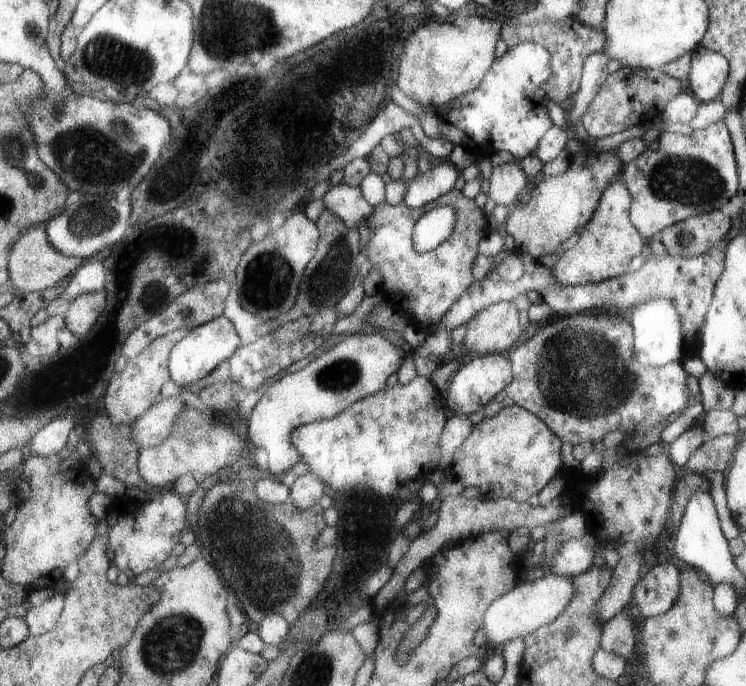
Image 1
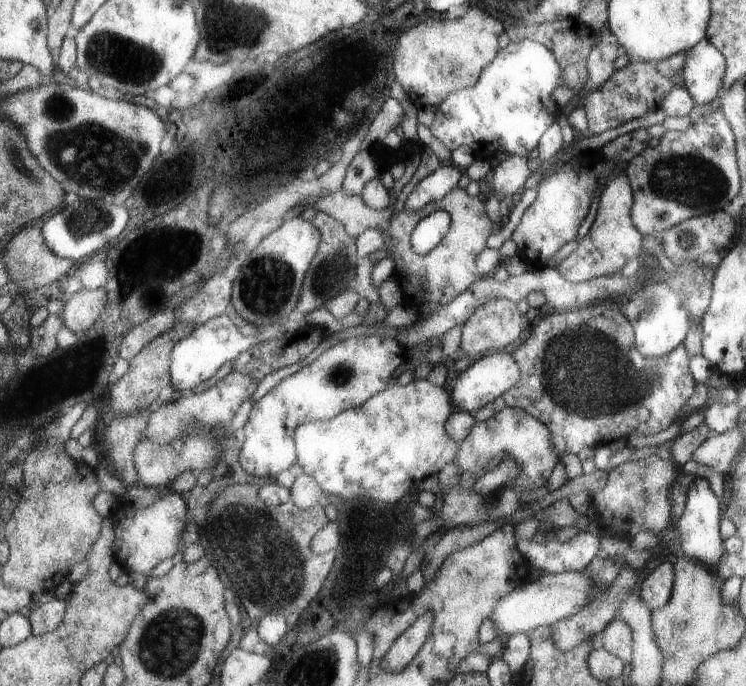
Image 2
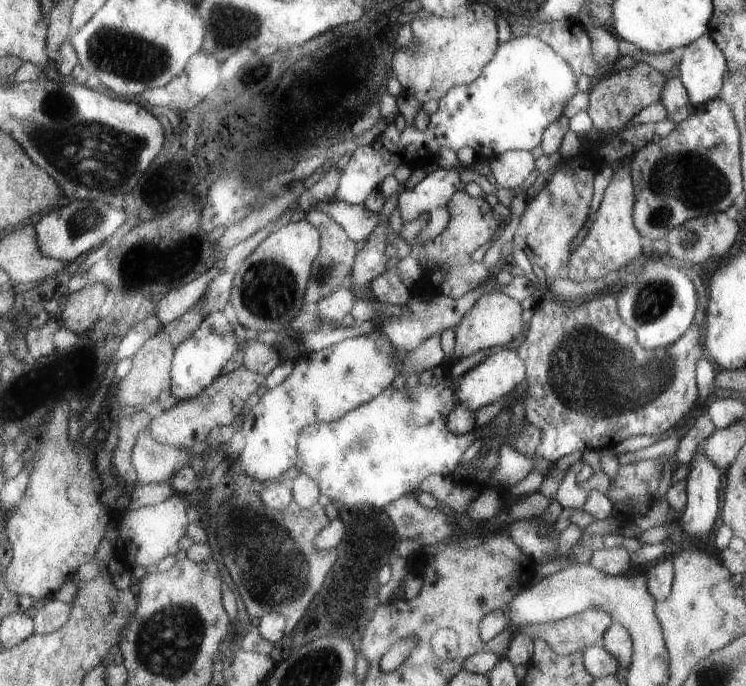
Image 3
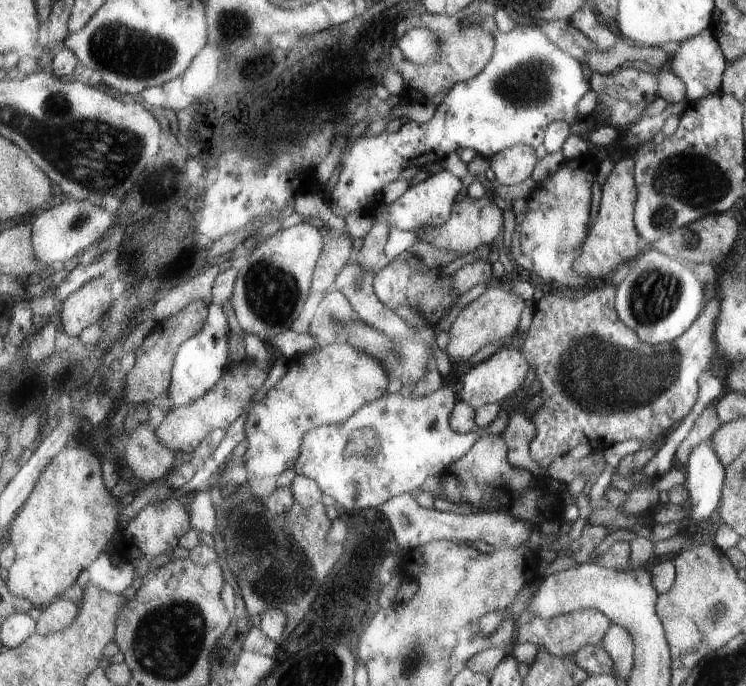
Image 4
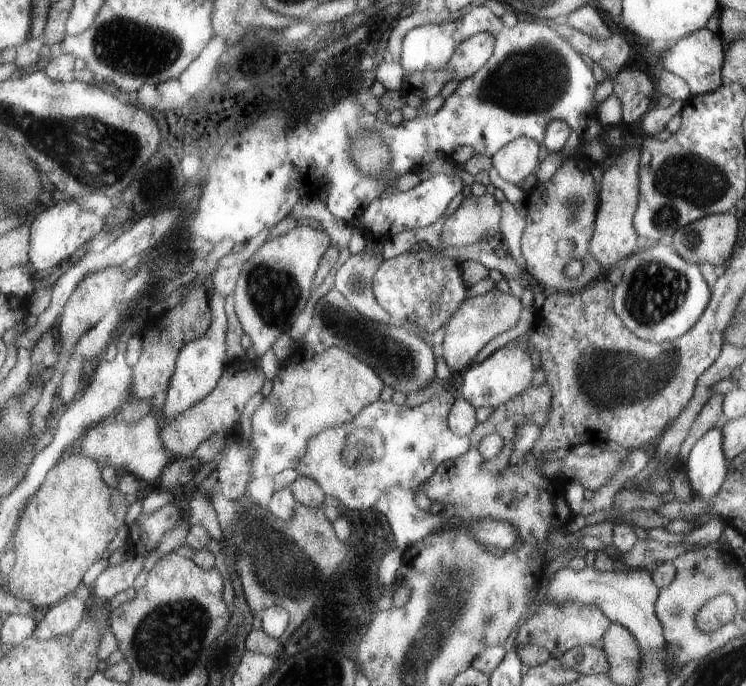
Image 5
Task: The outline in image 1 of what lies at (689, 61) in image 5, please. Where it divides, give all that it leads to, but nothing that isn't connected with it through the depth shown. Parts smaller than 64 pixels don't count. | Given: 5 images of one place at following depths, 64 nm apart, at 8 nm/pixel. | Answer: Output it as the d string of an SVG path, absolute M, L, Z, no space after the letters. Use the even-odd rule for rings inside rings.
M693 50L693 60L687 78L687 90L695 96L695 102L707 104L721 96L729 78L729 62L721 54L707 50Z

